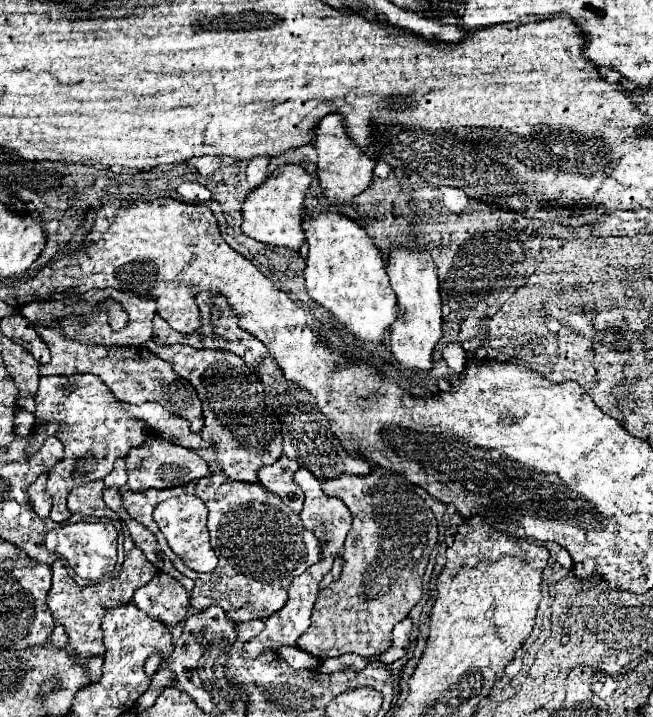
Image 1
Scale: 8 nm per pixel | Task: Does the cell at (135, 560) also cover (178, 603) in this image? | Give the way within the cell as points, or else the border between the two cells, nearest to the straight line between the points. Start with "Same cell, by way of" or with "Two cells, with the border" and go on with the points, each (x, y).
Two cells, with the border (132, 601), (134, 592), (137, 592), (138, 588), (141, 588), (143, 585), (149, 584), (150, 580), (153, 580), (159, 571)

